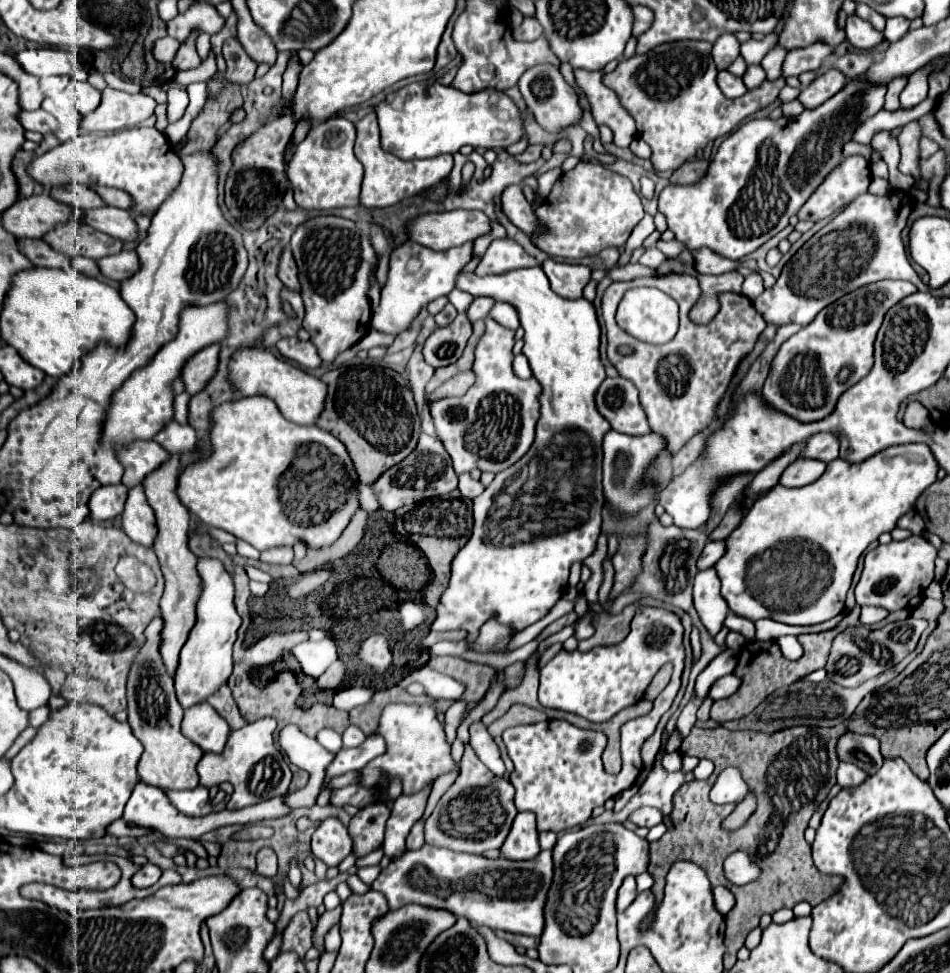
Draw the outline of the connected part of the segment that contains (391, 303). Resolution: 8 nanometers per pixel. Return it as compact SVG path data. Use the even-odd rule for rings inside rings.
M406 241L402 247L394 249L392 259L390 259L388 283L382 289L380 305L374 307L372 311L370 325L376 331L386 333L386 335L398 335L400 331L408 329L408 325L420 313L422 307L426 307L430 301L434 301L440 295L448 295L454 289L458 273L472 259L472 247L474 243L468 241L448 251L432 251L428 247L420 247L412 241Z

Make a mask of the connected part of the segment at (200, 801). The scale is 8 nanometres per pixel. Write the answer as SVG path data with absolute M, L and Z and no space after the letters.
M196 787L190 791L172 791L172 789L164 789L164 793L168 795L170 803L184 815L192 815L192 817L200 817L200 815L208 815L210 811L220 811L224 809L224 803L212 807L210 805L210 797L208 797L208 789L206 787Z

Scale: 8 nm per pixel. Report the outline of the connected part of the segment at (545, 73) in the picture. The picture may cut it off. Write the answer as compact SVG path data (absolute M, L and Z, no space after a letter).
M540 63L530 67L518 81L520 93L528 105L528 109L534 113L536 121L550 133L558 133L564 127L578 123L580 115L582 115L582 107L578 105L578 95L576 91L564 81L562 73L558 67L550 65L550 63Z

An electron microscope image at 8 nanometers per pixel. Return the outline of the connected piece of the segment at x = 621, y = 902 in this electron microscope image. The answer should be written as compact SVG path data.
M630 875L630 877L624 879L624 883L622 883L620 891L618 891L618 903L616 903L618 913L624 911L624 909L636 899L636 895L638 895L638 891L636 891L636 881L634 881L634 877Z

